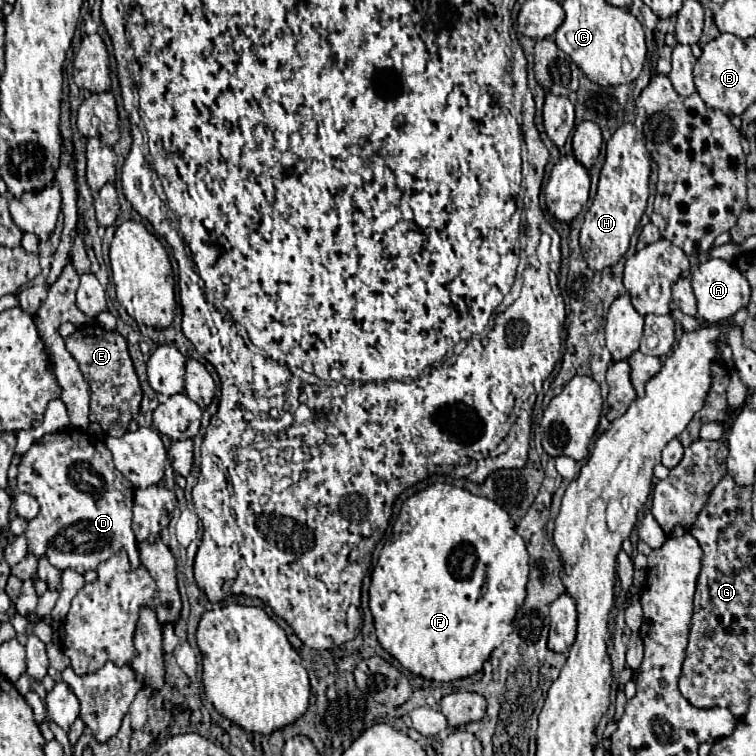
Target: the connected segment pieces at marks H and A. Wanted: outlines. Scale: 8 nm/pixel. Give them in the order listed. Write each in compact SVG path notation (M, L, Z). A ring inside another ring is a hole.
M635 125L619 127L607 141L607 159L601 169L601 179L593 205L585 213L581 225L581 251L587 265L595 271L615 265L629 249L629 239L635 233L649 197L651 155L635 137Z
M707 259L699 263L699 267L693 271L693 291L697 297L697 309L703 321L707 323L717 323L721 319L727 319L735 315L741 307L747 307L749 303L749 283L741 275L741 271L723 259Z

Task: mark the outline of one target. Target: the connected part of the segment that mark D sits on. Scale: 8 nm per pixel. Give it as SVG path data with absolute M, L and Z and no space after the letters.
M73 427L43 435L21 457L17 487L33 495L41 505L39 515L29 521L25 531L29 541L27 551L37 559L47 557L61 571L73 569L85 573L125 549L131 567L139 565L135 535L131 531L135 489L117 471L113 455L99 435Z

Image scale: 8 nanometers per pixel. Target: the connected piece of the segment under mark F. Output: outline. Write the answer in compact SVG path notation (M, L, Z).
M433 483L429 487L425 487L423 491L411 495L395 523L393 523L393 539L389 543L385 543L381 555L379 555L379 563L371 572L371 585L369 587L369 607L375 619L375 629L377 629L377 639L381 643L383 649L387 649L403 667L411 669L413 673L425 677L425 679L433 679L433 681L455 681L455 679L463 679L469 677L477 671L481 671L483 661L491 655L491 651L495 647L499 647L505 637L511 633L511 623L513 617L517 613L517 609L523 605L525 599L525 585L529 579L529 553L525 547L525 541L521 539L521 535L515 531L515 525L509 519L509 513L505 513L505 509L501 509L495 501L489 501L487 497L479 497L473 495L467 489L455 487L455 485L447 485L447 483Z

